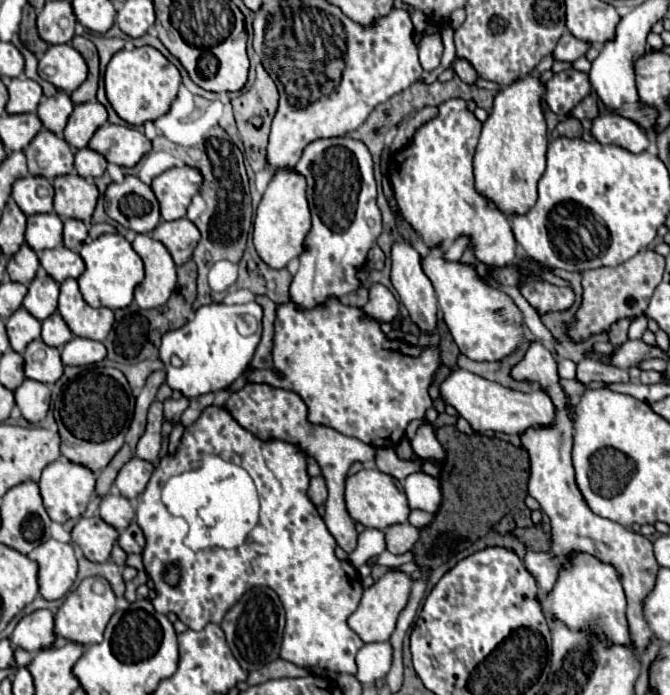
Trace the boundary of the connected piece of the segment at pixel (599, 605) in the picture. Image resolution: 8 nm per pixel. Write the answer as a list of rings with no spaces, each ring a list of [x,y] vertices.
[[[573,555],[571,563],[573,563],[571,569],[559,571],[559,579],[553,591],[547,597],[539,597],[545,615],[563,621],[571,629],[587,629],[589,633],[603,635],[607,637],[609,643],[627,645],[629,631],[627,631],[625,613],[623,613],[627,607],[627,599],[613,567],[609,567],[607,563],[601,563],[591,555]]]

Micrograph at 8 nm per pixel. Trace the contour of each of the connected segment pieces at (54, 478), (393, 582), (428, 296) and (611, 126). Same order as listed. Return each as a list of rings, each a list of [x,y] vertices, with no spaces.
[[[61,455],[57,461],[53,461],[51,465],[45,467],[45,471],[39,479],[39,489],[41,489],[43,507],[45,507],[47,515],[55,523],[65,523],[67,519],[79,519],[83,515],[83,511],[87,509],[87,503],[89,503],[91,495],[95,493],[95,473],[83,465],[71,463],[69,459],[65,459]]]
[[[385,573],[373,587],[363,591],[361,603],[357,611],[349,615],[347,625],[361,637],[363,643],[387,641],[391,633],[395,631],[395,623],[397,623],[401,609],[409,601],[409,589],[411,589],[411,579],[405,573]]]
[[[399,241],[393,245],[391,251],[391,259],[393,259],[393,267],[391,267],[391,283],[395,287],[395,291],[399,293],[401,303],[407,307],[409,317],[413,319],[413,323],[421,329],[421,333],[435,333],[437,329],[437,295],[435,289],[429,281],[429,277],[425,275],[423,267],[421,267],[421,257],[419,253],[405,241]]]
[[[599,115],[593,119],[591,135],[599,143],[613,143],[625,147],[631,153],[641,153],[649,147],[649,137],[641,127],[621,115]]]

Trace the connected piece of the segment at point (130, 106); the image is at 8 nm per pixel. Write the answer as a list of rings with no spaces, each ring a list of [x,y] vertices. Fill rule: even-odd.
[[[135,47],[131,51],[117,51],[105,71],[105,91],[115,113],[129,125],[143,125],[165,115],[177,97],[181,85],[179,69],[163,57],[155,47]]]

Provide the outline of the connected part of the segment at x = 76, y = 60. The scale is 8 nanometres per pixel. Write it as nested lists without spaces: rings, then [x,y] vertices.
[[[69,43],[51,45],[39,61],[39,75],[57,89],[75,91],[87,79],[87,65]]]

